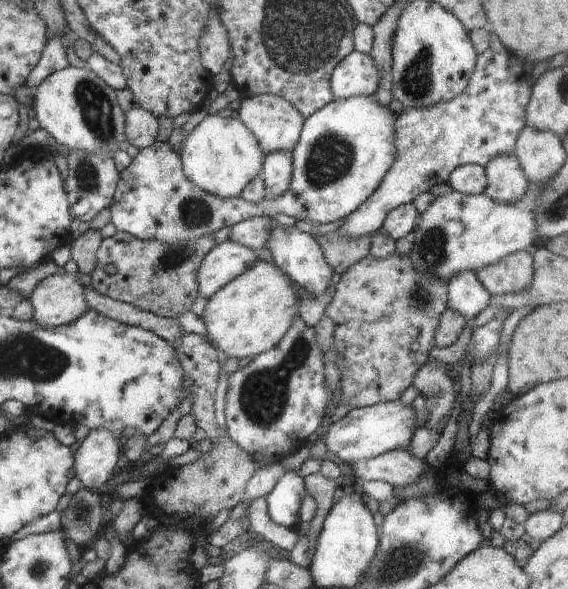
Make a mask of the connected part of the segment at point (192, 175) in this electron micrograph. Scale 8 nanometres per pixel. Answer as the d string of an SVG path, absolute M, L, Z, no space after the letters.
M208 113L177 149L180 153L184 175L189 181L201 190L221 198L238 198L244 187L260 175L266 157L254 134L235 115L225 118L218 114Z

